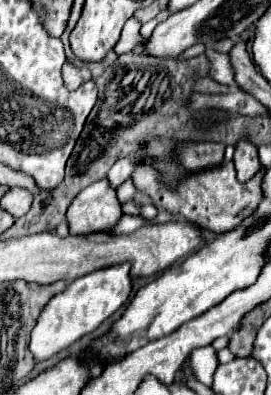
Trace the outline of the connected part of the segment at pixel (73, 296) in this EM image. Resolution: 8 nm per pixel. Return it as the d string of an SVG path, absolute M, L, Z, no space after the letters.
M112 265L106 269L92 271L84 277L78 277L72 281L64 291L56 293L50 303L44 305L44 311L40 311L40 319L36 327L32 329L32 339L30 339L30 351L36 361L48 359L56 355L58 351L66 349L80 337L92 333L102 321L106 321L114 311L118 311L126 299L130 297L132 291L132 281L130 281L130 265Z

